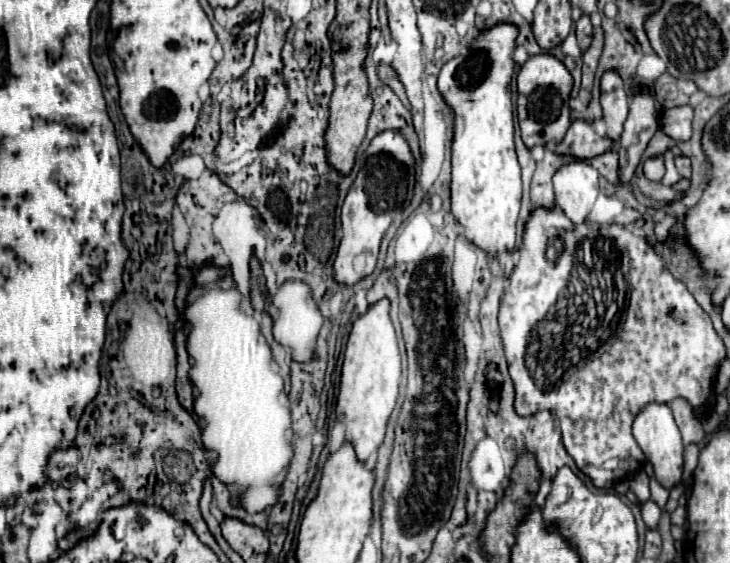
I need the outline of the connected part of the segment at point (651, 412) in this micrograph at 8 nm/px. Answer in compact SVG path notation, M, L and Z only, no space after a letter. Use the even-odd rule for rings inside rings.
M648 403L634 419L634 425L632 425L632 433L634 433L634 439L638 441L640 449L646 453L648 461L652 463L654 467L654 477L666 487L666 489L672 489L680 477L682 477L682 453L684 453L684 443L682 443L682 437L680 437L680 431L678 431L678 425L672 417L672 409L670 405L666 403Z

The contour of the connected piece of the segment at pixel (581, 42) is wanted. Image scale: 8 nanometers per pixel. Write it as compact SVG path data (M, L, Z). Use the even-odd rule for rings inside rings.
M582 15L576 21L576 39L578 39L578 47L582 51L586 51L590 41L592 41L592 25L590 25L590 19L586 15Z

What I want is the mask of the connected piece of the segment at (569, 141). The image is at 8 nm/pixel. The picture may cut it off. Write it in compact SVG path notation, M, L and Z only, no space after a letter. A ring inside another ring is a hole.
M572 121L566 137L556 147L558 155L570 155L574 159L592 159L612 149L608 137L598 137L588 121Z

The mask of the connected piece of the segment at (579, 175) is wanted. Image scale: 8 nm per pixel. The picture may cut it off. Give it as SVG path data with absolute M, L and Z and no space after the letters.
M572 161L554 175L556 205L572 223L584 223L598 197L598 171L586 161Z

